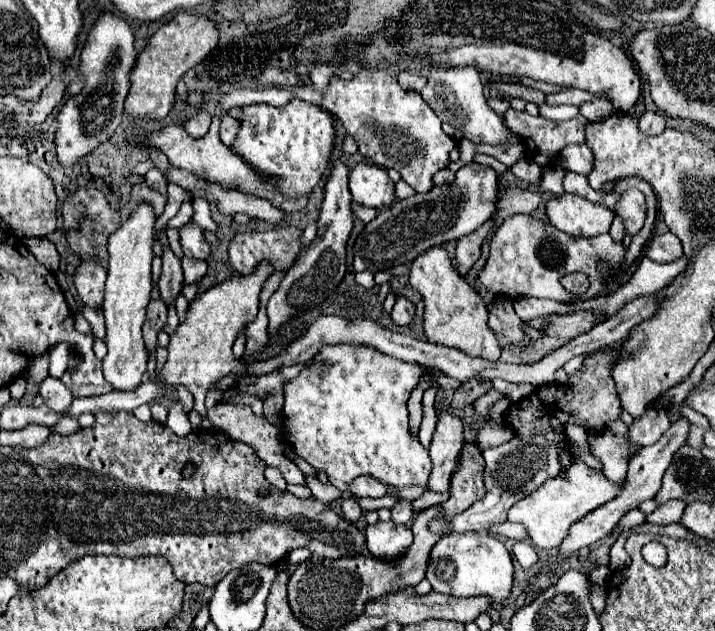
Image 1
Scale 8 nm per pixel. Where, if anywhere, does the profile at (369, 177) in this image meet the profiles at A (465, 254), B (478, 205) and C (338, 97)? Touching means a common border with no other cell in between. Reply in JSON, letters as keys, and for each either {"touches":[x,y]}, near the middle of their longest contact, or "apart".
{"A":"apart","B":{"touches":[387,206]},"C":{"touches":[377,165]}}

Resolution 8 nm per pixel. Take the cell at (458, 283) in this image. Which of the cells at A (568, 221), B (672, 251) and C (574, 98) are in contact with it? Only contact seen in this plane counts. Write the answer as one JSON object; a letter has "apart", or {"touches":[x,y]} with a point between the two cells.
{"A":"apart","B":"apart","C":"apart"}

